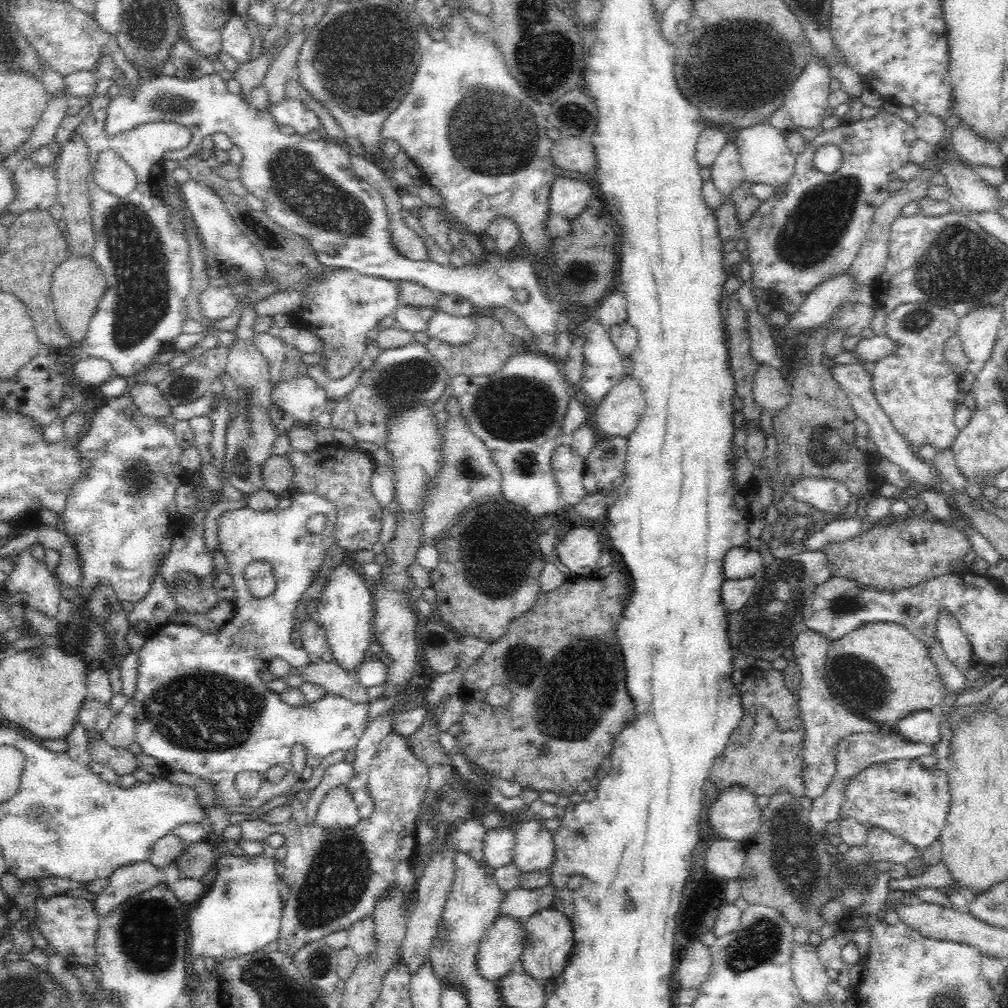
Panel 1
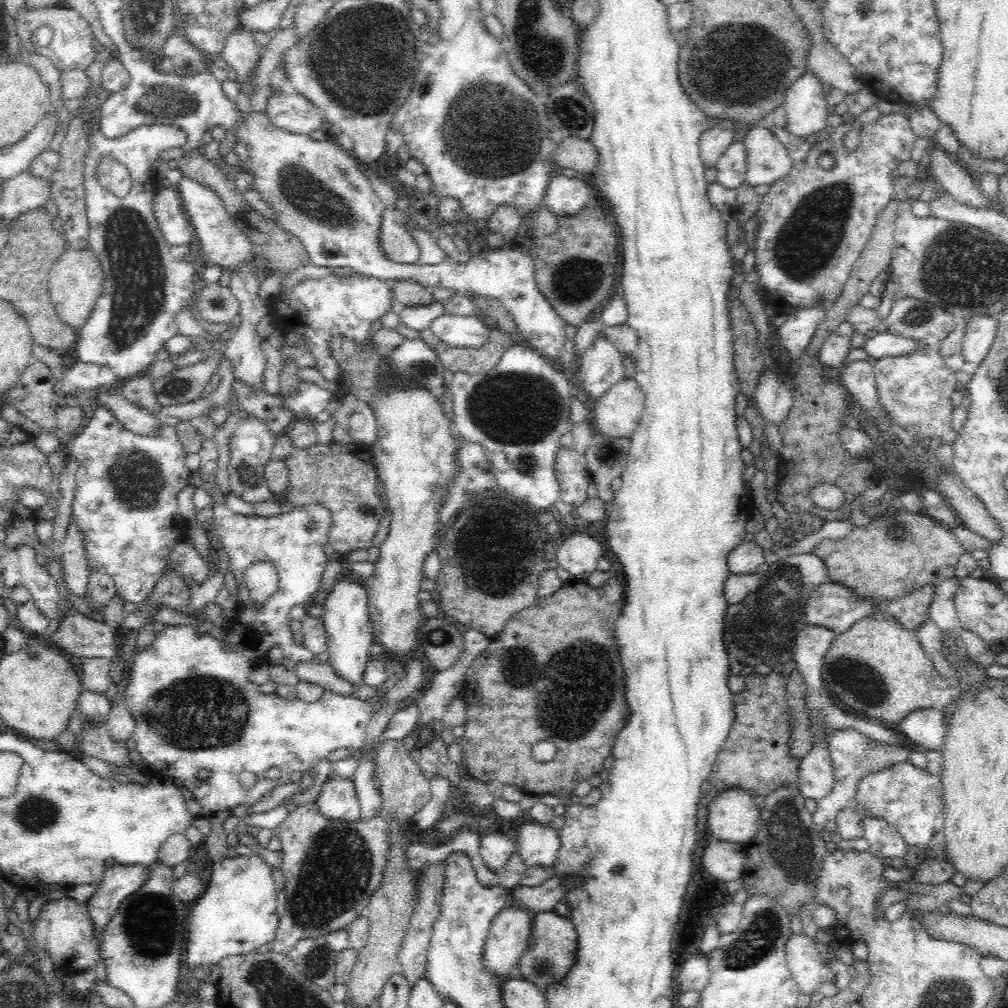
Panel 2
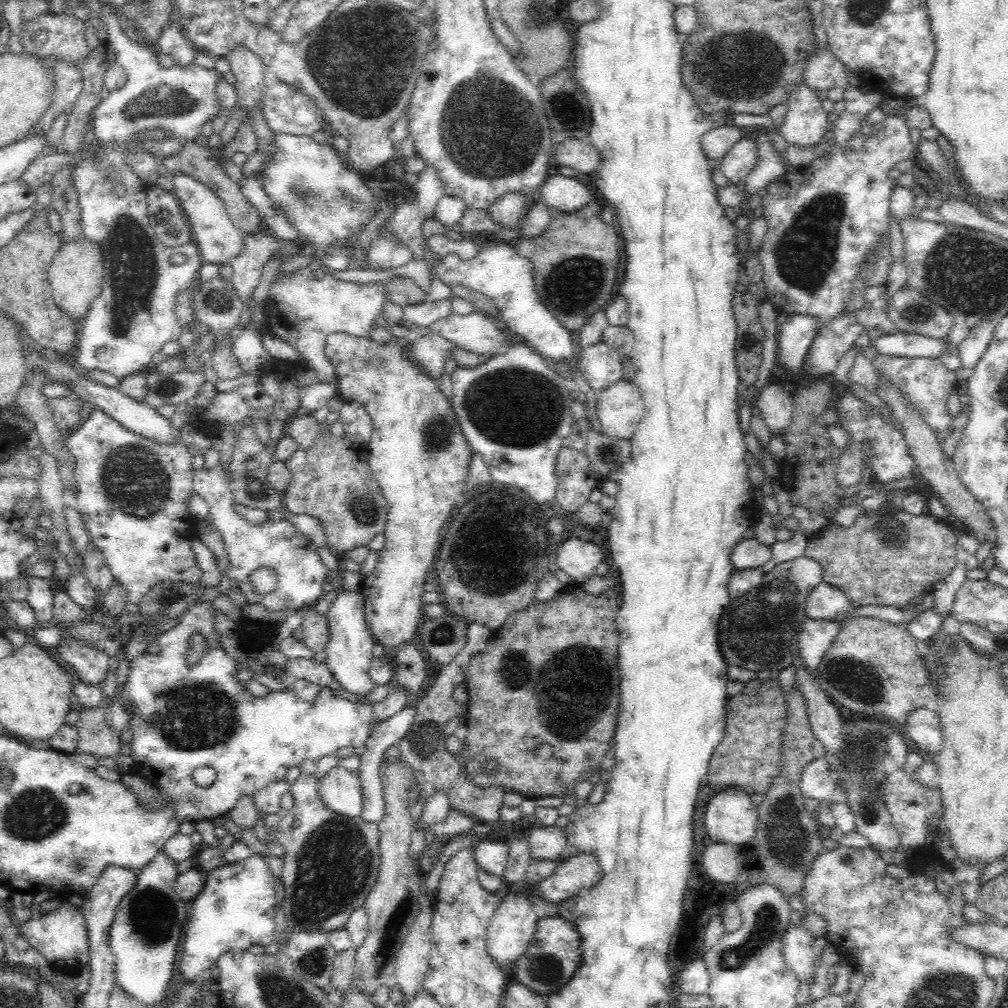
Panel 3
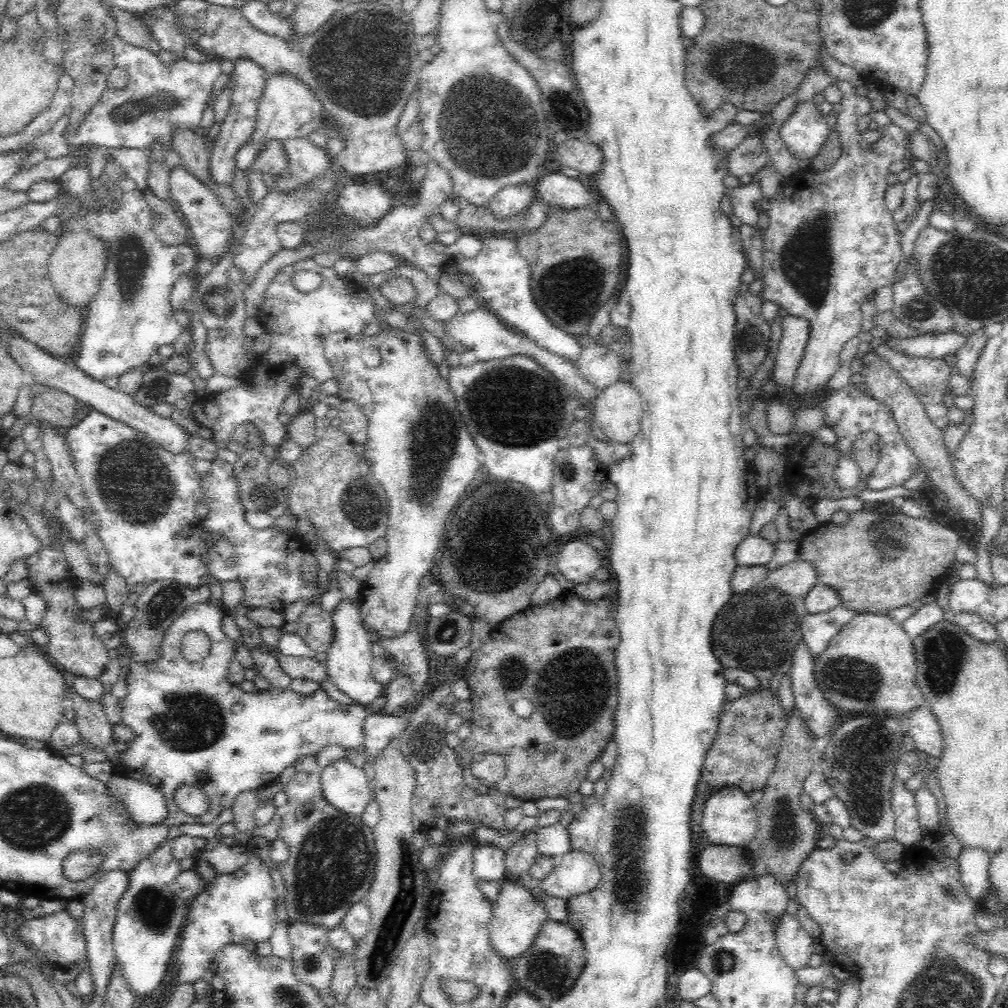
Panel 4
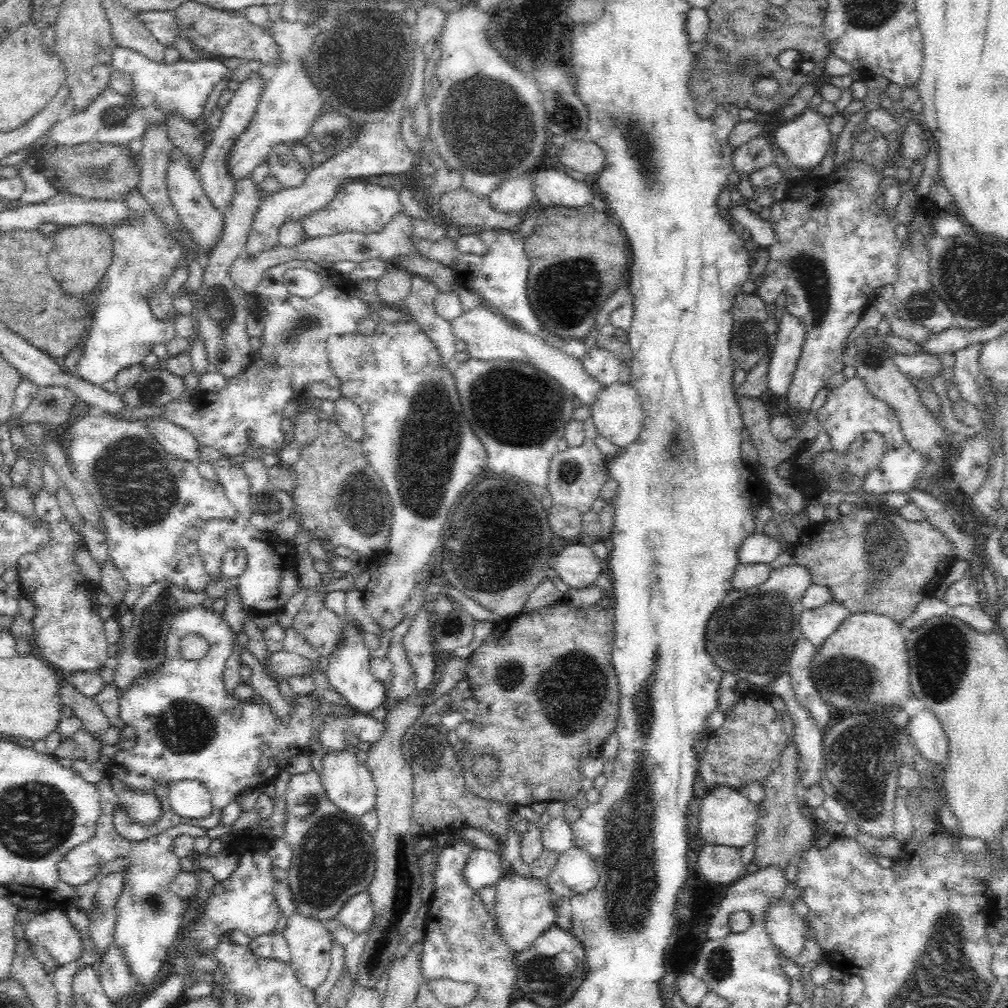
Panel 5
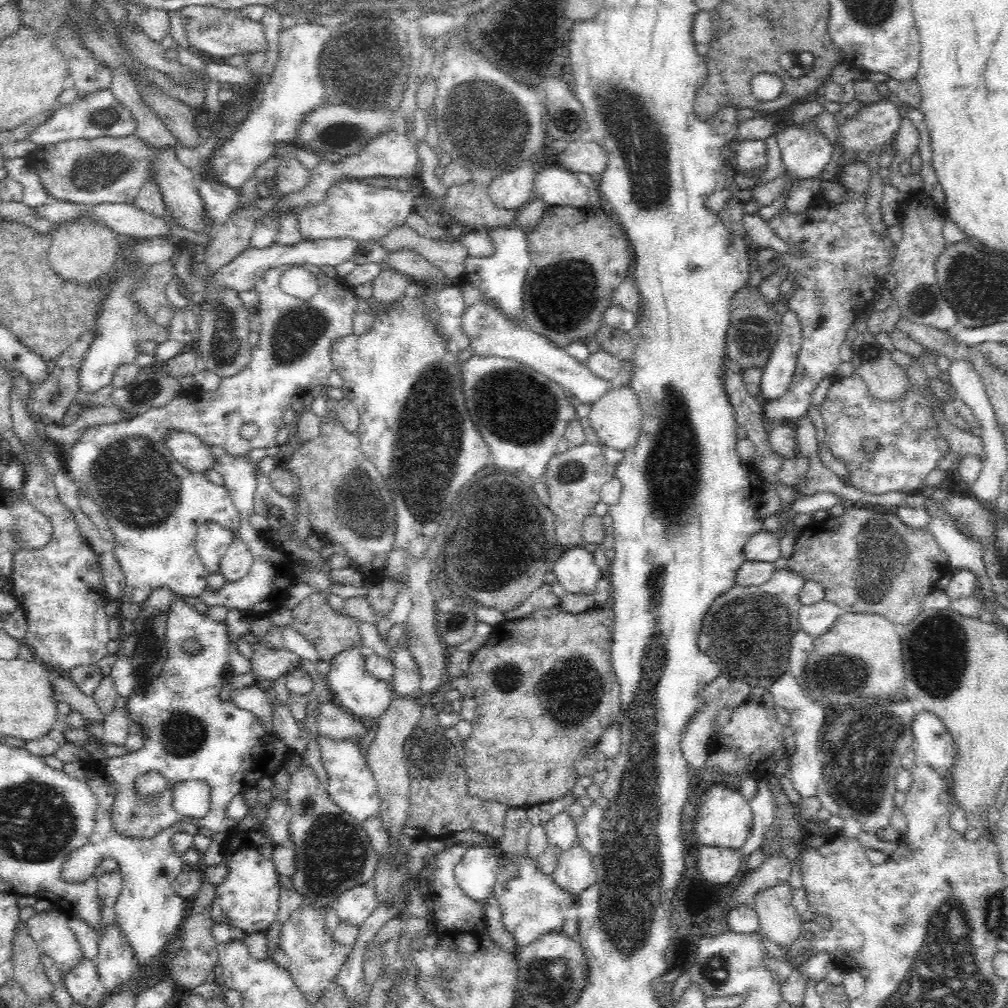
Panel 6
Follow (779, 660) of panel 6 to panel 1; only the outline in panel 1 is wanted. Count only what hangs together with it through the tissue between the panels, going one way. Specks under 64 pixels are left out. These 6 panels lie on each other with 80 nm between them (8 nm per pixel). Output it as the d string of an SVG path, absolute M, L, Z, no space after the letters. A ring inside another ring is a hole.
M807 550L782 559L774 559L772 568L758 582L758 586L746 606L737 613L727 615L729 620L728 636L734 654L741 650L744 654L753 656L755 659L763 658L770 662L774 658L782 656L784 650L788 646L793 646L792 643L796 640L796 637L805 629L800 607L810 598L817 587L830 578L830 561L823 550Z

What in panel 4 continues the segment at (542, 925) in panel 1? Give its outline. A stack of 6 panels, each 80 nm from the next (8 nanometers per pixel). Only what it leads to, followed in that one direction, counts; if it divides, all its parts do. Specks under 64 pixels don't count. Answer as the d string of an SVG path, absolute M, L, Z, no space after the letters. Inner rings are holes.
M548 920L534 940L532 948L512 963L513 981L516 986L537 997L544 1006L558 999L579 978L586 961L586 950L578 932L568 924ZM560 960L566 963L560 968Z

